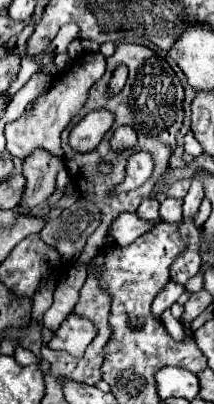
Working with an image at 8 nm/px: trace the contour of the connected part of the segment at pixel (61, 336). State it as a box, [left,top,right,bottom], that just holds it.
[49,311,97,357]

